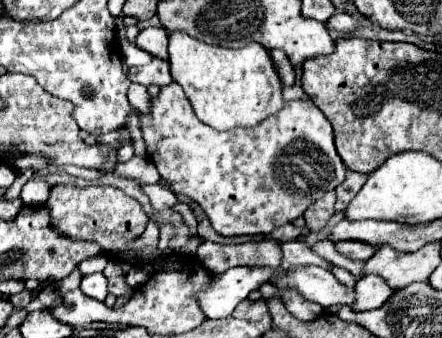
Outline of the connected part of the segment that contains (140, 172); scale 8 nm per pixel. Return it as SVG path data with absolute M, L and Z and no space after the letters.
M133 156L129 162L117 164L115 174L131 178L135 182L145 182L145 184L159 182L159 172L155 170L153 162L149 162L147 158L141 158L141 156Z

